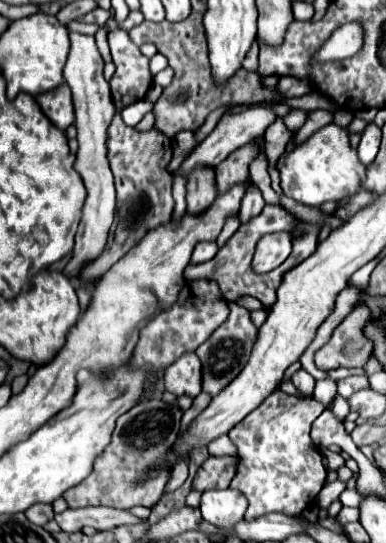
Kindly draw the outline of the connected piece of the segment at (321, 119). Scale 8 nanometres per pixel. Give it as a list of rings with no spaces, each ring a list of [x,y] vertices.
[[[317,109],[309,112],[305,124],[295,133],[295,143],[301,144],[314,132],[331,122],[333,122],[333,114],[329,111]]]

